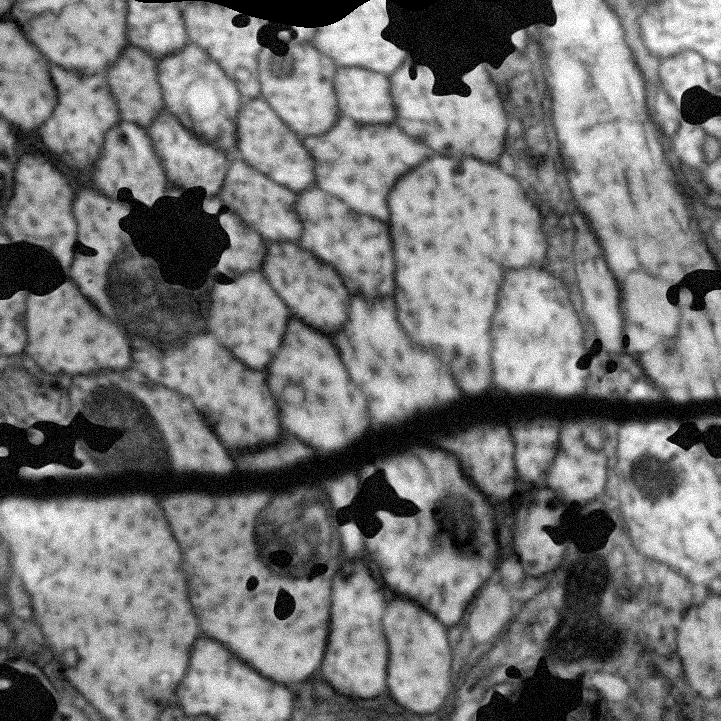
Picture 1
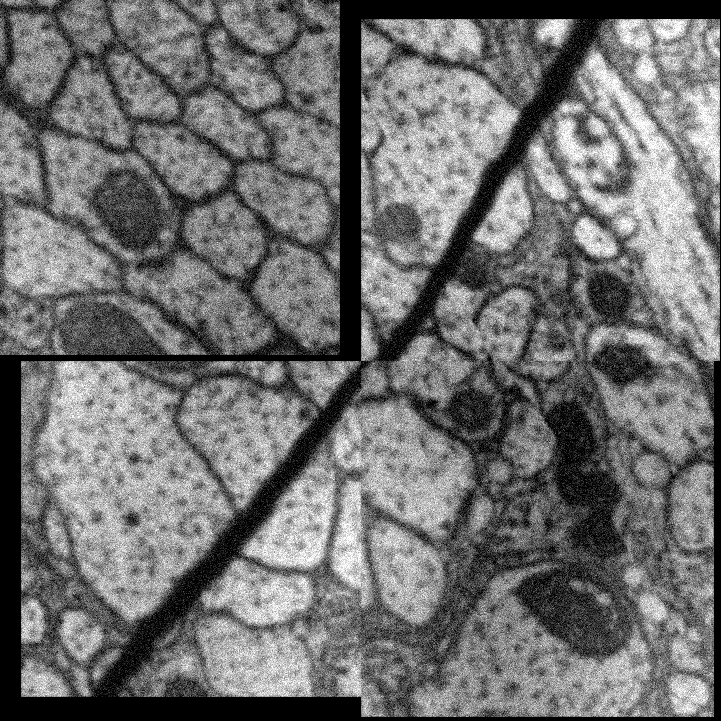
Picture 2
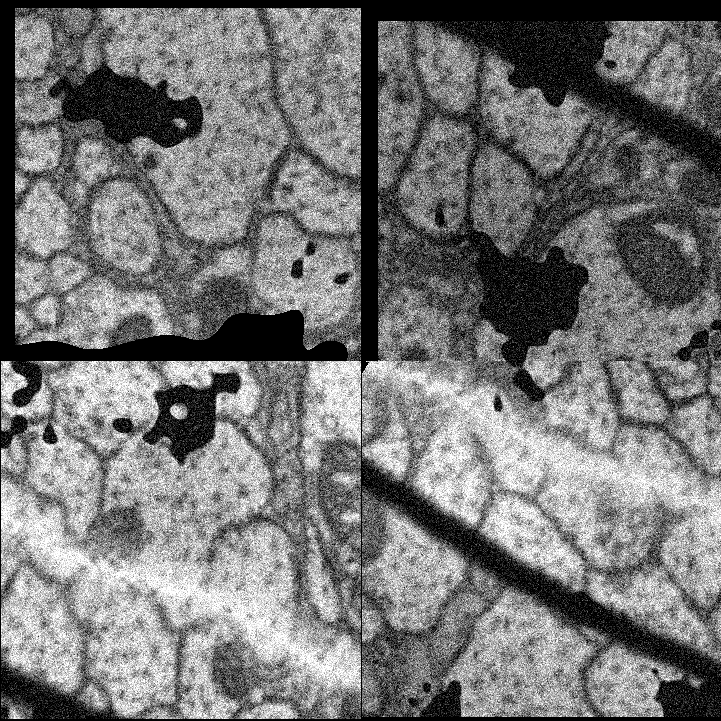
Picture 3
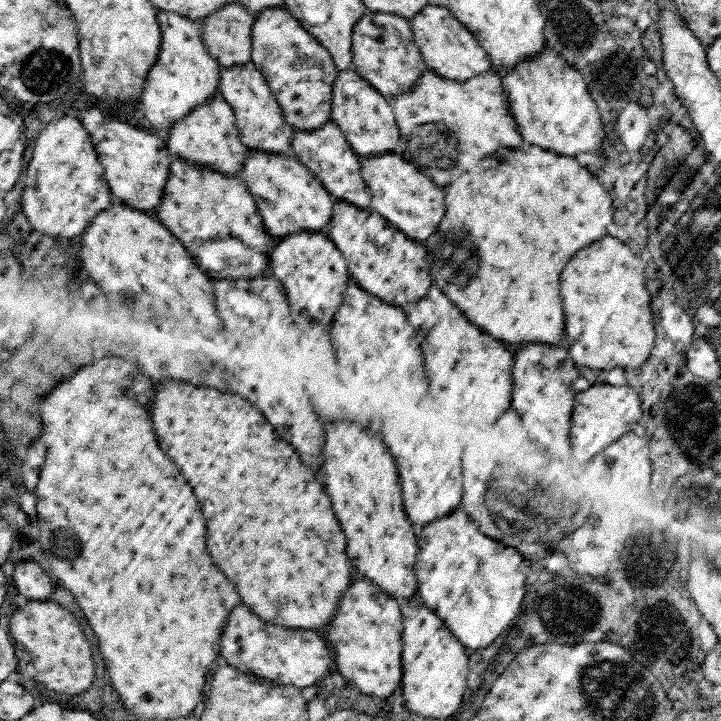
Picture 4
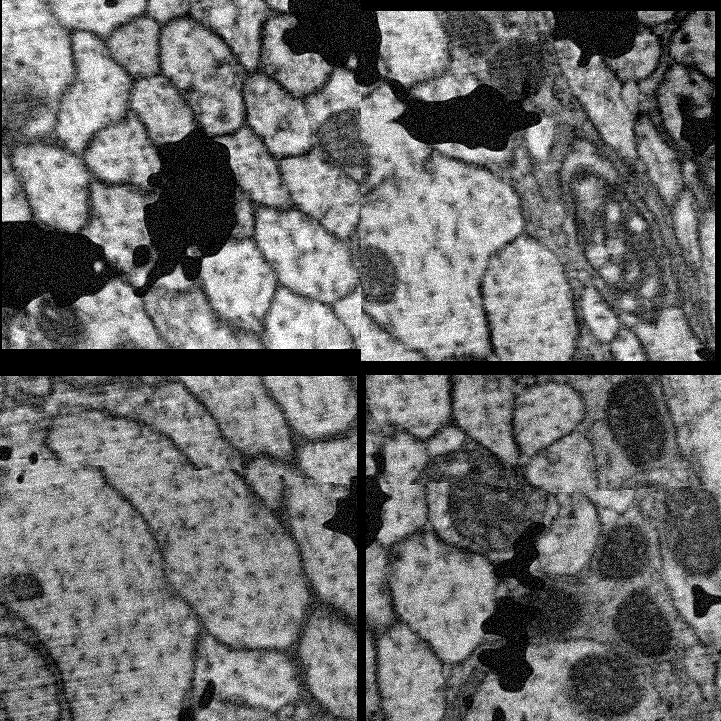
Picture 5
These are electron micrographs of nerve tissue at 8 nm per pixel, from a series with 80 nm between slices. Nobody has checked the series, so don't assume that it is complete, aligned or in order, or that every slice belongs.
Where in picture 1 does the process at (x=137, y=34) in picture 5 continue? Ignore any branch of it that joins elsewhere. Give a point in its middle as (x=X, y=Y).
(x=134, y=82)

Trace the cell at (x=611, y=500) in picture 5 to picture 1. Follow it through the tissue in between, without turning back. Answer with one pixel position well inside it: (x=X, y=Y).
(x=579, y=474)

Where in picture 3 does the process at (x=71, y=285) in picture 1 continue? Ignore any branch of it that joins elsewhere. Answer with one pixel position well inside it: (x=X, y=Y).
(x=517, y=550)

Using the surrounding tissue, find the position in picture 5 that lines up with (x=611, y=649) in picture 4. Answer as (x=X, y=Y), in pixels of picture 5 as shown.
(x=589, y=644)

